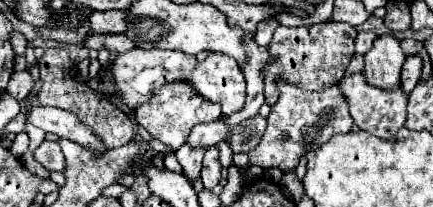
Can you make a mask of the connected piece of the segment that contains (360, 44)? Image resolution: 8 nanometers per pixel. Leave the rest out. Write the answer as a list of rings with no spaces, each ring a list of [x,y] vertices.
[[[358,32],[358,36],[356,36],[356,52],[358,54],[368,52],[372,42],[374,42],[374,38],[376,38],[374,32]]]

